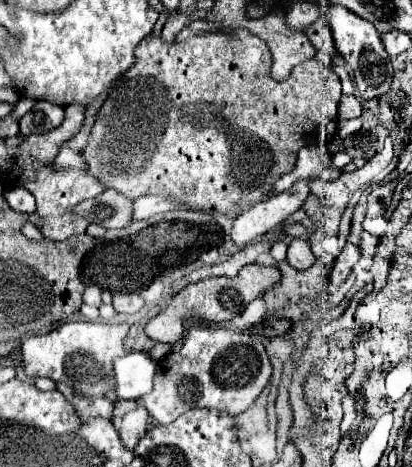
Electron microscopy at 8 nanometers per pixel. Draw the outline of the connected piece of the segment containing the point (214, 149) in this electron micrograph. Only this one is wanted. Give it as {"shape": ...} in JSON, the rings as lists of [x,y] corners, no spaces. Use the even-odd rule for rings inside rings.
{"shape":[[[233,29],[229,33],[201,33],[185,41],[173,41],[173,43],[165,43],[161,37],[143,39],[139,43],[139,49],[135,49],[135,65],[131,65],[131,69],[117,81],[107,101],[103,103],[101,111],[97,113],[97,121],[83,151],[87,169],[95,173],[95,177],[105,181],[107,187],[127,195],[129,199],[137,199],[143,195],[171,195],[183,203],[189,203],[191,209],[205,213],[229,213],[229,211],[241,213],[243,209],[249,209],[251,205],[267,197],[271,185],[281,175],[293,169],[301,147],[327,145],[337,131],[337,105],[341,99],[341,79],[329,67],[323,67],[315,57],[295,65],[291,75],[281,83],[271,77],[271,65],[273,57],[267,43],[261,37],[247,33],[247,29]]]}

